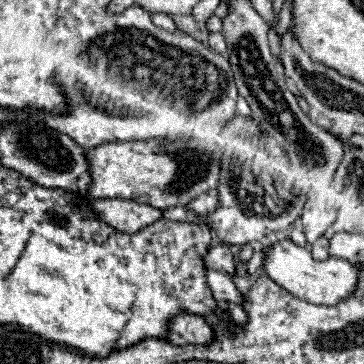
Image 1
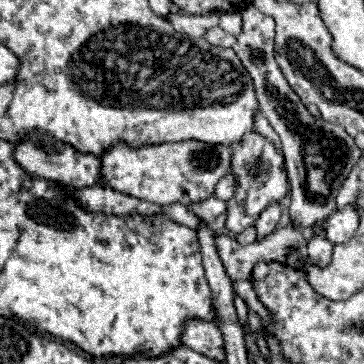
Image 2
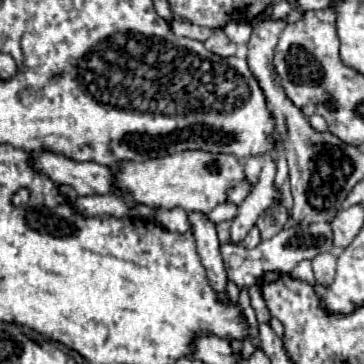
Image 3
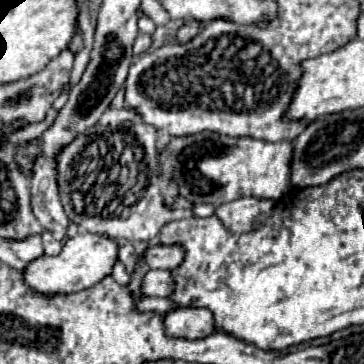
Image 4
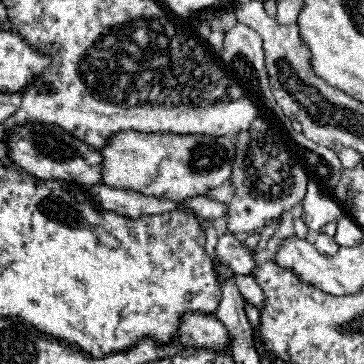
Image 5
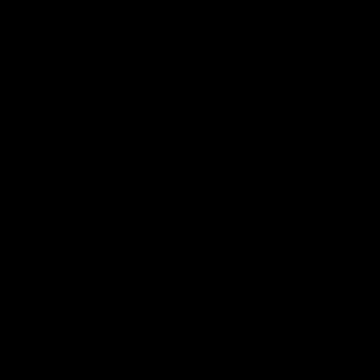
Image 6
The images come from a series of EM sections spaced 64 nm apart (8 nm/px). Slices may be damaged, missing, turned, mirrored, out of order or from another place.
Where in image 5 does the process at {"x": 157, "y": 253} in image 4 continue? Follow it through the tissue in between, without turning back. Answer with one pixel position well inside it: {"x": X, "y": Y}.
{"x": 242, "y": 259}

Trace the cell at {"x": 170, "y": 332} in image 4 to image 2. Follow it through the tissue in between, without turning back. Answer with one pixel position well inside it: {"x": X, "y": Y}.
{"x": 203, "y": 337}

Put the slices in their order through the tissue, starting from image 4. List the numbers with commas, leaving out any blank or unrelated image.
4, 1, 5, 2, 3

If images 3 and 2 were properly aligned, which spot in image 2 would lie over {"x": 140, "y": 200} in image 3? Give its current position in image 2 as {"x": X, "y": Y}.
{"x": 139, "y": 194}

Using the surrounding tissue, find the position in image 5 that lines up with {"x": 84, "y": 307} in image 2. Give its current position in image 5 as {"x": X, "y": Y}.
{"x": 87, "y": 310}

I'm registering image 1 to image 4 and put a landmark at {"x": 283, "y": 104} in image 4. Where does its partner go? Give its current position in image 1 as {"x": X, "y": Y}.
{"x": 86, "y": 106}

